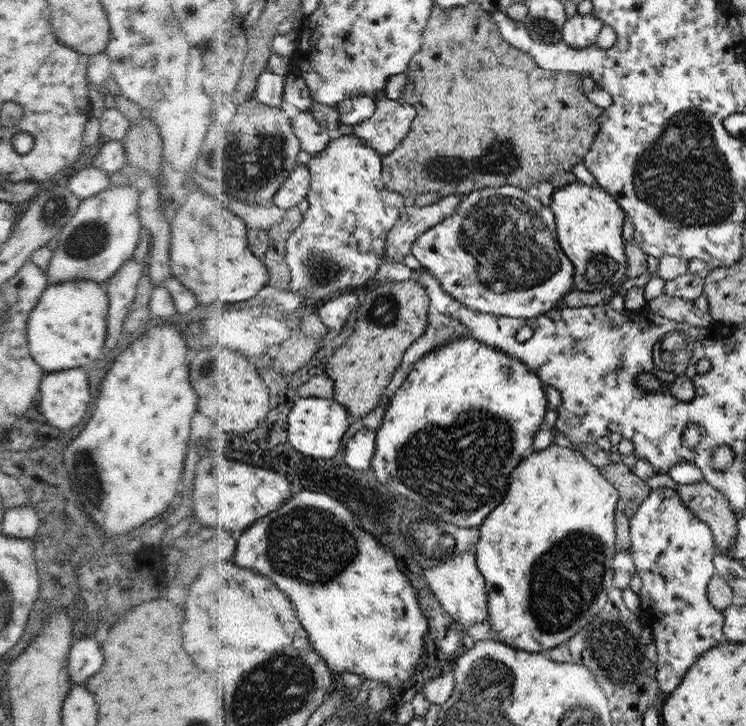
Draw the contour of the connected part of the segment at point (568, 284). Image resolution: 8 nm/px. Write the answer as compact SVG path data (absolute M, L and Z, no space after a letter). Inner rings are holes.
M505 185L488 187L464 196L454 215L422 234L412 253L441 280L442 286L475 312L512 318L536 318L560 308L562 298L574 289L573 261L562 250L555 216L533 191Z

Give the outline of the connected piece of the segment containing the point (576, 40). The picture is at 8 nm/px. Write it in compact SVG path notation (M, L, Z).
M577 12L565 22L561 40L574 48L594 45L602 26L604 26L604 21L593 14L582 15Z

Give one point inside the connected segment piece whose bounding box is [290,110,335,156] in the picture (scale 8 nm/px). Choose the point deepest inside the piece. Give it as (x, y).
(315, 137)

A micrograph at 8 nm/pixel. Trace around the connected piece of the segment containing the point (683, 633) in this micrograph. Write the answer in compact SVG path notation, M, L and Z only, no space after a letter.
M666 487L651 489L650 495L630 519L629 536L631 546L628 550L633 556L637 575L642 580L639 595L640 609L649 610L660 616L659 620L649 619L647 625L651 628L657 648L657 659L654 663L657 668L657 681L660 682L662 691L667 695L682 682L686 672L706 651L729 642L727 638L724 638L725 634L722 634L724 618L708 598L709 582L716 572L713 564L713 559L718 554L716 542L713 540L712 529L709 525L690 511L676 489Z

